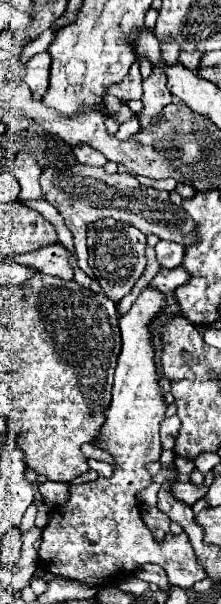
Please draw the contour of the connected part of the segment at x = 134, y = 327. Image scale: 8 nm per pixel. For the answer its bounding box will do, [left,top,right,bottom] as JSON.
[37,285,205,587]

